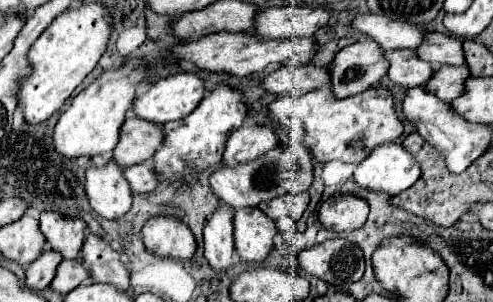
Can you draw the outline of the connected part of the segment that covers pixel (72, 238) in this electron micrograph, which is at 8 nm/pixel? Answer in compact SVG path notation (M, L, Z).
M56 212L40 214L40 230L50 250L62 254L62 258L76 258L84 242L84 220L64 218Z

